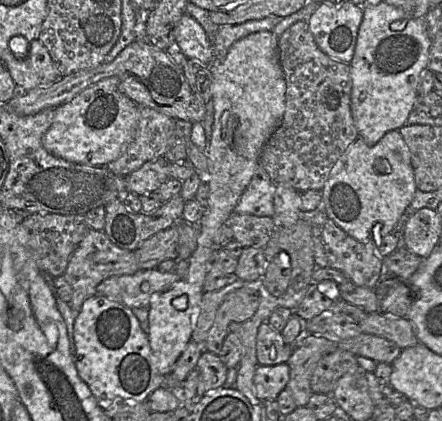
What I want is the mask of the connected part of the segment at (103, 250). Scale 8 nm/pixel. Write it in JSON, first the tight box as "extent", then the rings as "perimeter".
{"extent":[64,229,139,312],"perimeter":[[[89,229],[83,240],[72,253],[64,276],[72,287],[72,298],[68,305],[79,312],[83,302],[97,294],[96,287],[107,278],[120,275],[132,275],[139,271],[134,251],[122,249],[113,244],[104,231]]]}

